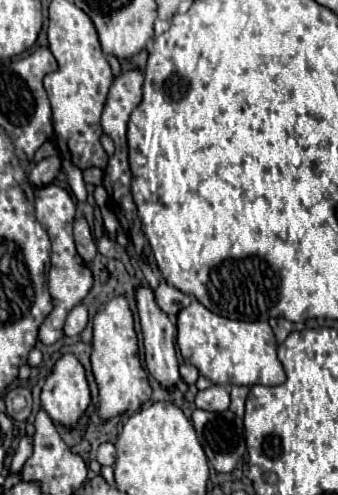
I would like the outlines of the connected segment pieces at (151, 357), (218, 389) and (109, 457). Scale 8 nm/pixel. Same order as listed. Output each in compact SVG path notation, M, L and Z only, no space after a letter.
M149 287L137 289L137 309L141 317L141 329L143 329L143 345L145 345L145 365L147 371L161 383L165 389L173 389L179 383L179 363L175 353L175 327L171 325L169 317L159 309L155 303L155 295Z
M211 385L205 391L199 391L195 405L205 411L227 411L229 409L229 389L223 385Z
M101 443L97 449L97 461L101 465L113 465L115 463L115 445L113 443Z

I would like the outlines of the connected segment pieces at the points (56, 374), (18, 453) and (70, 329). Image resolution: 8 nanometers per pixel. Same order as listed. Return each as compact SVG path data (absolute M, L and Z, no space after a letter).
M73 353L61 355L41 389L41 407L55 423L75 425L91 403L83 365Z
M24 435L15 450L15 454L13 456L11 466L9 471L14 474L18 474L21 472L23 465L27 461L27 459L33 453L33 438L29 435Z
M79 303L71 309L71 313L67 315L67 321L65 321L65 327L63 327L63 333L67 337L75 337L79 335L87 325L87 309Z

